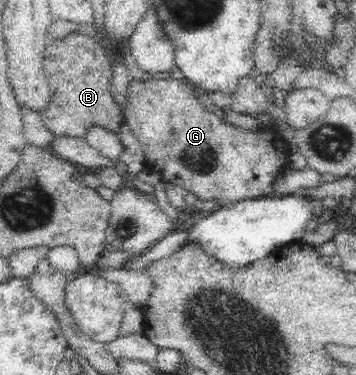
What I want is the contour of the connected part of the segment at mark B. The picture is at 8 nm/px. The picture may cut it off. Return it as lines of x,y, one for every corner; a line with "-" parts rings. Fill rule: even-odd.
70,32
60,40
47,43
44,62
43,70
47,77
47,83
51,87
51,93
48,105
44,105
38,114
48,131
60,136
84,138
89,126
103,125
106,129
119,133
119,127
123,121
122,107
115,102
111,90
113,71
100,41
97,42
87,34
84,35
83,32

